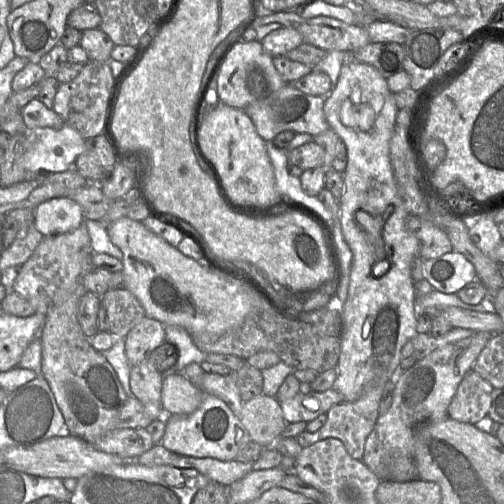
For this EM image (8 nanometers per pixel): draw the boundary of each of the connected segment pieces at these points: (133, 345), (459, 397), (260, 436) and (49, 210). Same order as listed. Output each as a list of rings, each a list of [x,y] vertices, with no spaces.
[[[145,316],[124,337],[125,354],[130,366],[147,359],[148,355],[165,342],[165,326]]]
[[[469,371],[448,407],[448,416],[459,422],[476,424],[488,416],[493,390],[493,386],[477,372]]]
[[[263,393],[242,402],[239,420],[247,429],[250,440],[263,448],[271,445],[286,425],[279,401]]]
[[[68,197],[44,201],[34,209],[34,223],[44,236],[63,234],[78,228],[84,221],[81,206]]]

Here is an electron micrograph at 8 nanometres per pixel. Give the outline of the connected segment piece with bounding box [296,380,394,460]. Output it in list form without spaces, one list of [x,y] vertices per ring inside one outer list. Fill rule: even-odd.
[[[394,380],[369,390],[355,401],[342,402],[334,405],[326,413],[327,420],[325,424],[314,433],[309,433],[305,430],[296,437],[297,442],[302,448],[305,448],[326,438],[337,438],[343,443],[346,451],[352,458],[361,460],[363,458],[367,438],[379,417],[380,400],[385,394],[392,392],[393,388]]]

